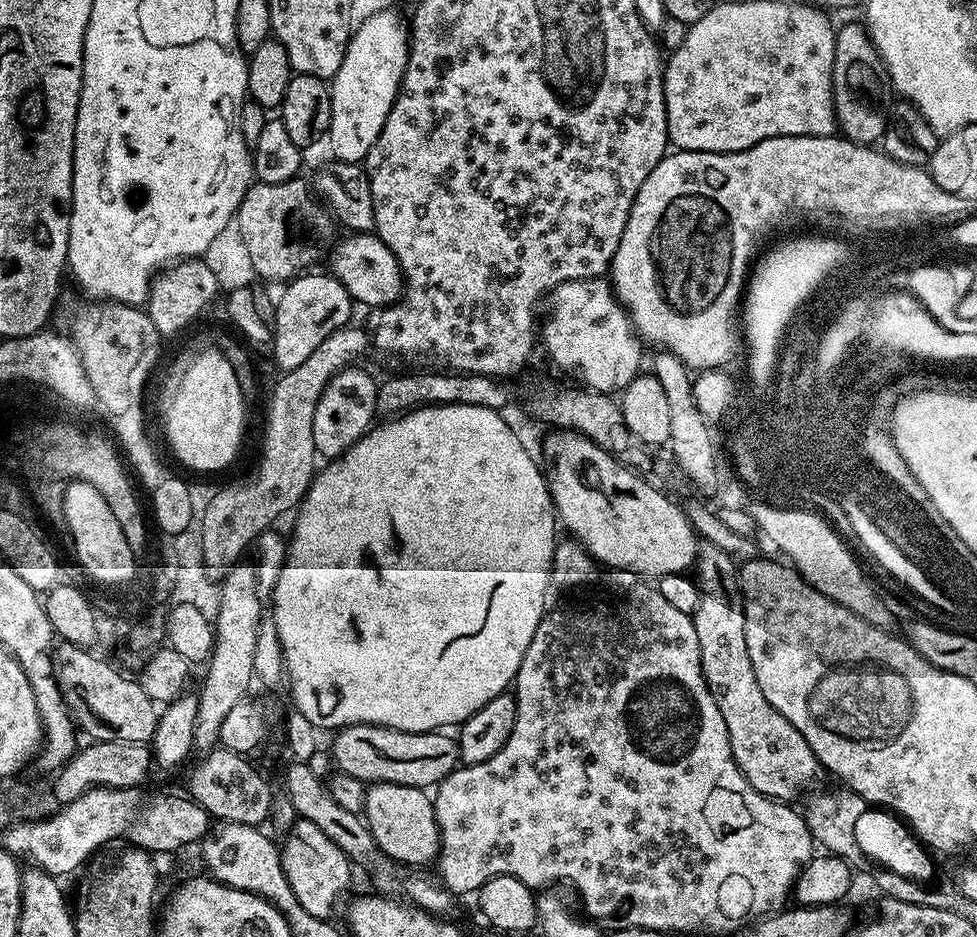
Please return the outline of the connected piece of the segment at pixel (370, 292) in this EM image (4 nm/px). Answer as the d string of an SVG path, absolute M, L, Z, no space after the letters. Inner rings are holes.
M372 232L348 234L343 240L344 237L330 253L331 275L336 276L342 286L346 286L357 305L365 304L368 308L383 310L389 304L395 304L404 290L404 275L400 272L398 258L394 258L386 242L382 242L379 236Z

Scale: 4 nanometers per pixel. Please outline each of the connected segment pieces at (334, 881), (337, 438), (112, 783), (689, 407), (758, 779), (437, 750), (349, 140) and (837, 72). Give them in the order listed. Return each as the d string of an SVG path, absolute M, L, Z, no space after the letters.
M300 818L282 841L280 861L290 890L294 890L298 902L302 902L306 909L306 914L319 920L331 921L336 903L347 894L348 887L352 884L354 865L347 854L337 844L330 842L330 838L326 838L326 834L322 834L314 822Z
M349 366L336 375L318 398L318 406L314 410L314 446L317 457L335 458L350 450L354 442L358 442L373 427L377 419L376 390L377 377L363 372L360 366Z
M102 741L88 742L75 756L55 773L52 792L28 792L24 796L24 812L28 818L43 818L56 812L58 805L74 803L91 788L139 788L144 784L148 771L153 771L151 747L147 743Z
M657 351L652 360L651 371L662 382L666 398L670 402L670 451L676 460L676 467L684 472L700 488L712 488L716 484L716 444L712 441L709 421L696 408L692 394L690 369L672 352Z
M701 543L694 561L694 579L700 588L700 605L694 613L698 630L698 646L702 658L702 670L708 683L708 689L718 702L718 710L722 710L722 718L726 722L726 730L730 734L734 760L742 770L744 777L763 796L770 796L781 802L795 801L799 792L807 793L818 773L818 761L810 750L806 738L798 734L798 730L782 713L774 710L770 702L766 702L766 694L762 694L762 686L758 686L758 678L754 674L754 666L750 662L750 650L746 650L746 626L744 625L744 598L740 595L738 564L718 546Z
M355 724L339 729L331 737L330 753L343 775L358 778L365 785L401 784L432 790L460 764L460 745L448 735L444 730L403 732L386 726Z
M376 12L368 16L364 21L359 21L358 27L348 37L348 48L344 51L342 66L336 75L331 77L330 87L332 90L332 117L326 133L326 140L332 143L332 152L337 161L360 162L368 155L370 146L382 134L382 126L390 114L390 110L396 101L396 95L400 89L400 83L406 70L408 61L408 41L410 28L396 12Z
M863 23L844 24L836 28L832 97L839 135L856 144L875 145L883 141L890 115L890 81L874 42Z

